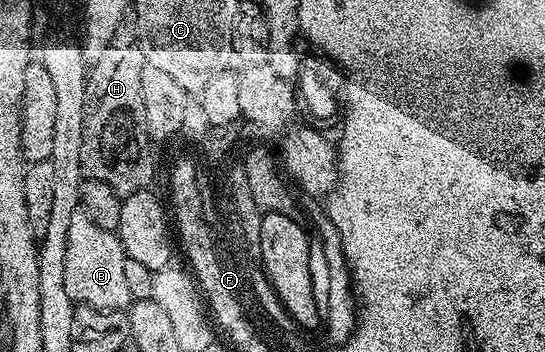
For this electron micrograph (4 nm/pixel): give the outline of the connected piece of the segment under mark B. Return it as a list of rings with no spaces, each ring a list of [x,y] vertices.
[[[77,211],[72,215],[64,260],[64,282],[73,302],[90,305],[94,309],[125,310],[132,301],[128,283],[124,280],[126,259],[126,251],[117,232],[96,227],[96,223],[84,212]]]

